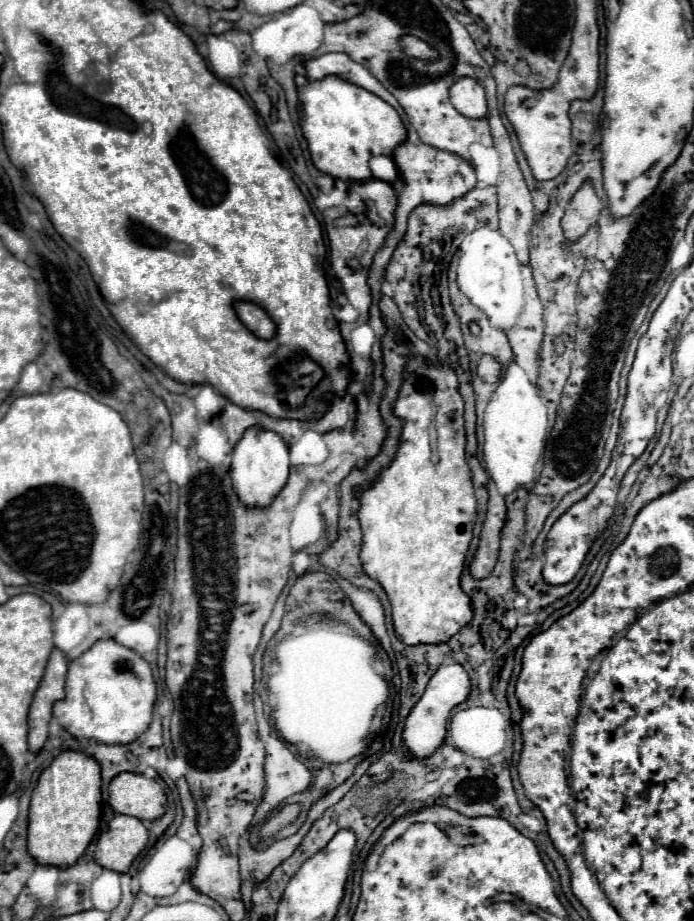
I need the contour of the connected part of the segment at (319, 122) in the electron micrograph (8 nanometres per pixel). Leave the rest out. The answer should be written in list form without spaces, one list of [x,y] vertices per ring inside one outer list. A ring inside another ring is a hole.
[[[329,75],[321,81],[313,81],[305,87],[299,87],[299,101],[301,101],[301,129],[309,143],[309,153],[311,153],[313,165],[321,173],[331,175],[333,179],[357,181],[357,183],[365,183],[365,179],[373,179],[373,173],[369,169],[369,159],[373,155],[391,157],[393,147],[397,147],[397,143],[401,143],[401,139],[405,139],[407,129],[405,129],[399,113],[389,103],[385,103],[377,95],[373,95],[357,85],[343,81],[341,77]]]

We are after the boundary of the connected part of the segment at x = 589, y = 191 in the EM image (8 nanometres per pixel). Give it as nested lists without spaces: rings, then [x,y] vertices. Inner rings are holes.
[[[583,185],[571,203],[567,205],[565,219],[563,219],[563,233],[569,241],[579,239],[587,229],[591,229],[603,209],[603,201],[595,195],[591,185]]]

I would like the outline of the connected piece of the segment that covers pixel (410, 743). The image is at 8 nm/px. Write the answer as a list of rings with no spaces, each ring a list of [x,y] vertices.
[[[447,663],[447,665],[441,665],[439,671],[429,679],[429,685],[423,693],[423,697],[419,699],[419,703],[413,707],[411,715],[407,717],[407,723],[405,723],[405,731],[403,731],[403,741],[405,745],[409,747],[409,751],[415,755],[415,757],[429,757],[445,739],[445,733],[447,733],[447,719],[449,719],[449,713],[455,705],[463,703],[469,695],[469,689],[471,689],[471,683],[469,683],[469,675],[465,673],[465,669],[459,665],[459,663]]]

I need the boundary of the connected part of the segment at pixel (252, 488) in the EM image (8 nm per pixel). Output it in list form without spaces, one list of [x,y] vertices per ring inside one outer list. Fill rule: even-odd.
[[[247,429],[237,447],[233,449],[233,463],[231,463],[231,481],[233,491],[245,507],[269,507],[273,499],[281,493],[289,479],[289,447],[277,433],[261,431],[261,429]]]

